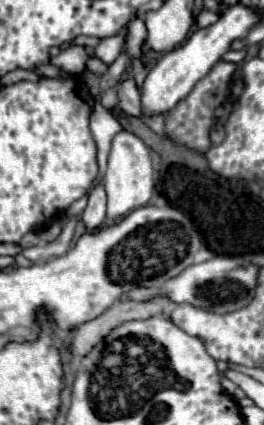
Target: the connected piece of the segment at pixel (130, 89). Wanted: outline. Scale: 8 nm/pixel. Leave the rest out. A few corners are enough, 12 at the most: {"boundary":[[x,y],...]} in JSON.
{"boundary":[[133,77],[117,85],[119,107],[141,117],[139,89]]}

